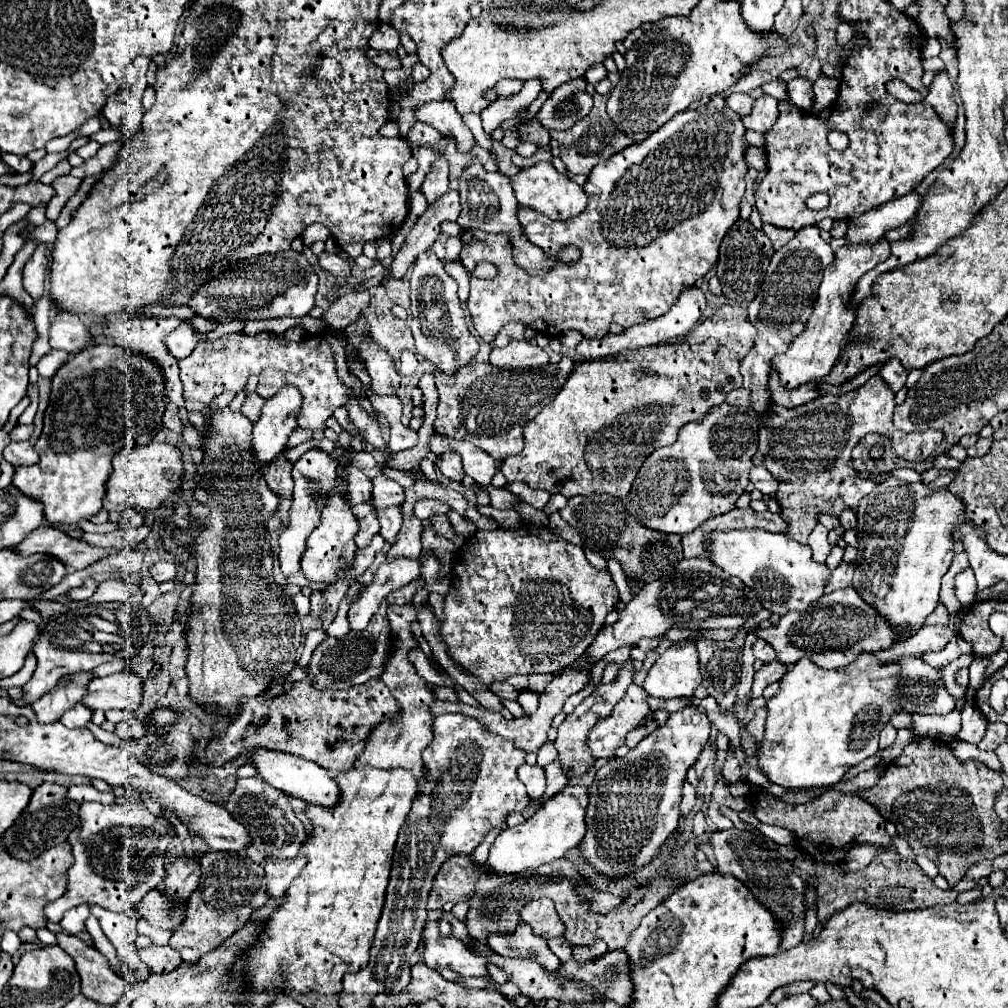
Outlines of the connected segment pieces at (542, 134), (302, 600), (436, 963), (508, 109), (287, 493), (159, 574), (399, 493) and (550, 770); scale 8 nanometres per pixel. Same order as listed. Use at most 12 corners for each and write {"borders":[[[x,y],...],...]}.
{"borders":[[[531,117],[517,129],[521,141],[549,145],[549,129]],[[295,595],[293,605],[299,619],[309,615],[309,597]],[[439,921],[425,923],[425,965],[459,975],[485,975],[485,957],[463,941],[443,939]],[[537,79],[517,95],[499,97],[481,111],[489,135],[503,121],[523,115],[541,93]],[[279,455],[265,471],[269,489],[291,501],[291,463]],[[171,561],[153,565],[151,575],[159,583],[175,579],[177,565]],[[383,475],[373,477],[375,511],[405,501],[403,487]],[[559,761],[547,765],[547,791],[539,803],[563,791],[569,783]]]}

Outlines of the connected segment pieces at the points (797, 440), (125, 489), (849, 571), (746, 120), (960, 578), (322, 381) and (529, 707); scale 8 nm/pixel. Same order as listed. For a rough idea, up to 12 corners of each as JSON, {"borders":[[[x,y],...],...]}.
{"borders":[[[881,375],[759,421],[789,537],[839,515],[867,433],[923,463],[943,433],[893,429]],[[151,441],[113,459],[107,499],[157,511],[183,485],[177,447]],[[843,561],[833,569],[825,593],[849,587],[855,565]],[[757,97],[753,111],[741,121],[765,133],[777,121],[777,99]],[[967,567],[955,575],[955,597],[971,605],[975,575]],[[323,333],[201,341],[179,361],[185,401],[209,405],[251,375],[271,399],[303,395],[297,423],[323,431],[347,401]],[[531,689],[520,691],[517,701],[526,715],[539,705],[539,694]]]}

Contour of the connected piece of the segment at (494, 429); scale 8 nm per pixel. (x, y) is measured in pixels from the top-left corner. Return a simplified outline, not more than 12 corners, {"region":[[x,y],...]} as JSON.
{"region":[[575,361],[539,369],[435,371],[435,431],[495,461],[519,455],[523,427]]}

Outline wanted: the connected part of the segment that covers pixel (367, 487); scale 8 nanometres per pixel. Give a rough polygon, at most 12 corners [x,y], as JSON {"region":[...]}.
{"region":[[357,467],[345,471],[351,505],[371,499],[371,481]]}

